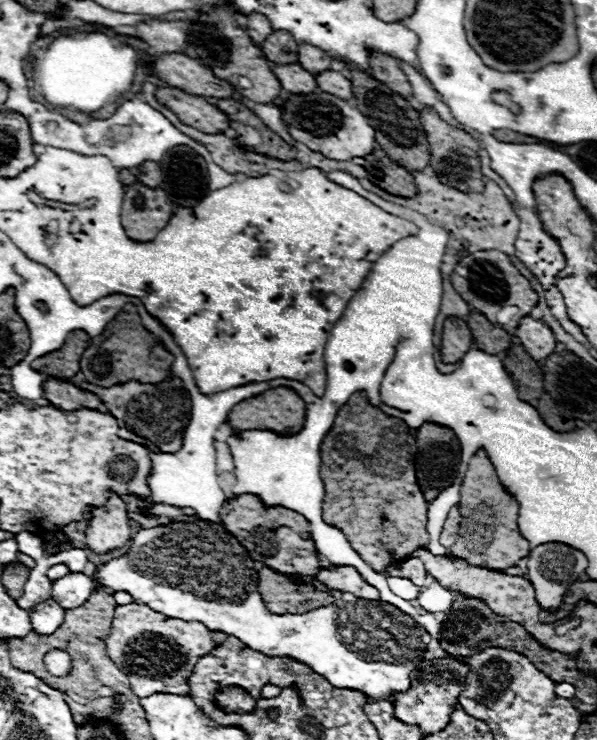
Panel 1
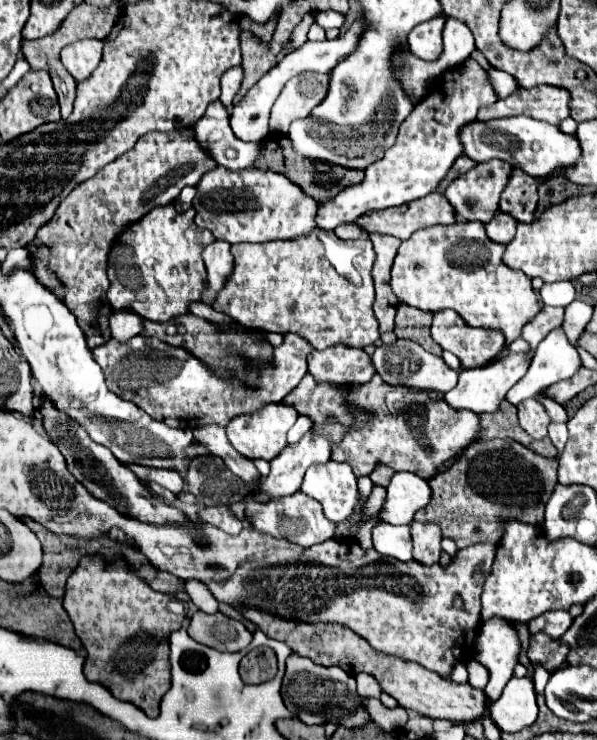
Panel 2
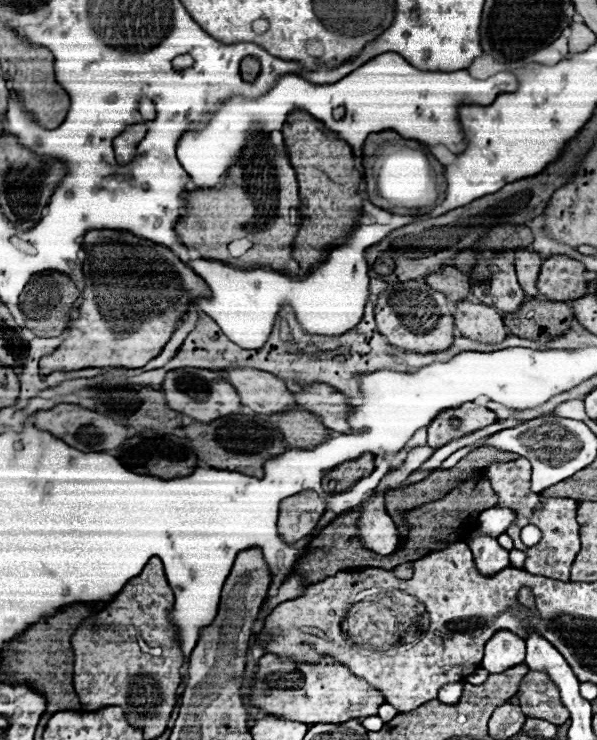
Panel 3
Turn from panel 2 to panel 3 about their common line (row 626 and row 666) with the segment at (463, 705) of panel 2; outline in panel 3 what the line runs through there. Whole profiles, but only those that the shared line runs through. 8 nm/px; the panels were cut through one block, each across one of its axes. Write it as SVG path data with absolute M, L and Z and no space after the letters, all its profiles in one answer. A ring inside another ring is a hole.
M266 654L260 658L260 670L256 672L256 682L250 696L250 704L258 706L266 714L276 714L278 718L304 724L346 722L352 718L376 716L378 706L384 702L386 700L382 694L378 694L378 690L374 690L374 686L362 678L354 678L346 666L334 662L330 656L310 666L310 662L282 662L282 658L274 658L274 654ZM298 684L304 686L298 688Z

